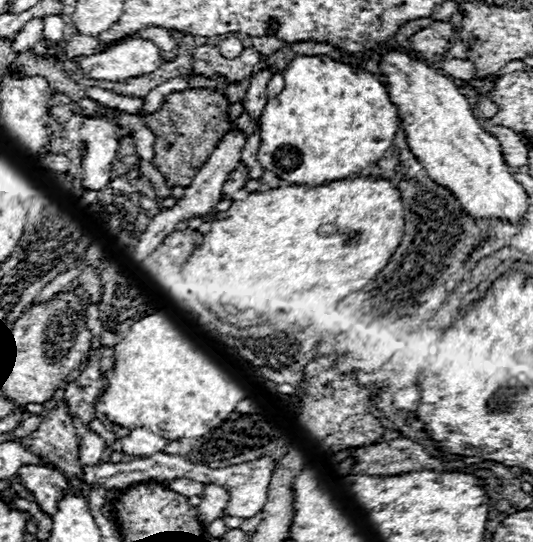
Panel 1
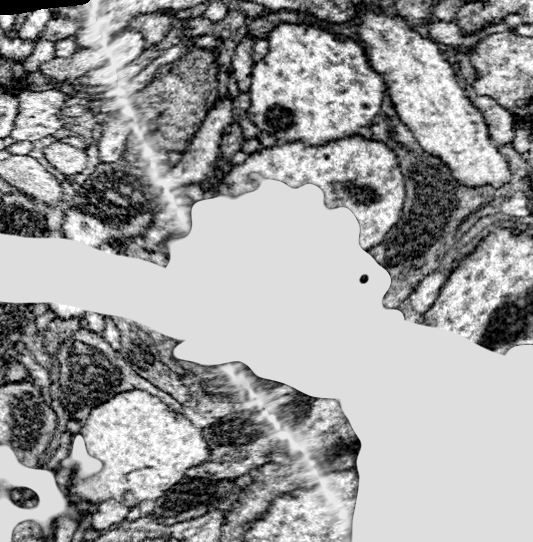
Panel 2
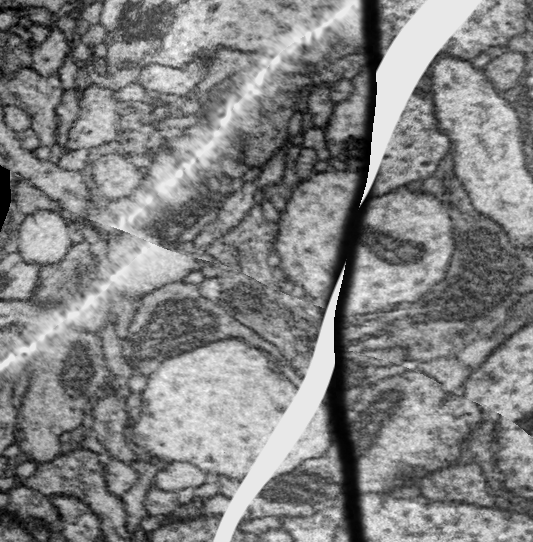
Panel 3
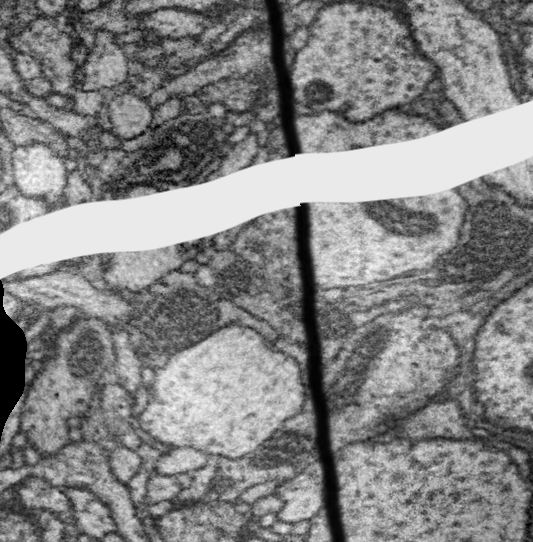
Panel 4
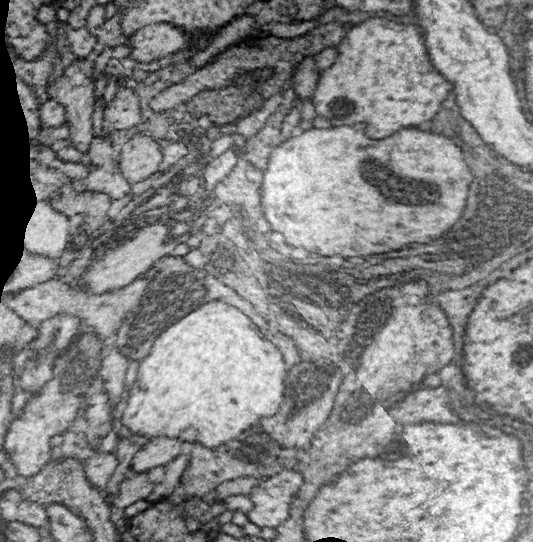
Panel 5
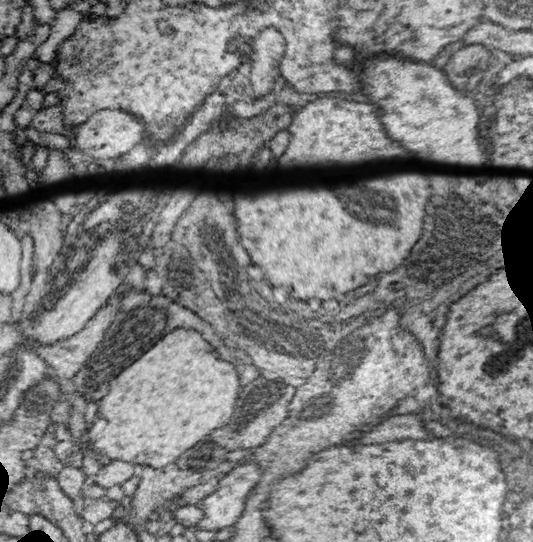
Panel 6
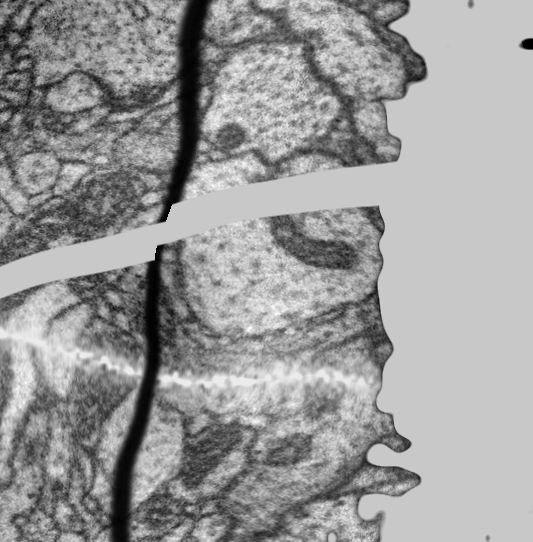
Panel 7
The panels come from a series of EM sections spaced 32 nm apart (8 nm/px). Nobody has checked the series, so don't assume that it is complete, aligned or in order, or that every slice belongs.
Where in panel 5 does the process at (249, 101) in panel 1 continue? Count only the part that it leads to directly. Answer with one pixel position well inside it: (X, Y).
(307, 75)

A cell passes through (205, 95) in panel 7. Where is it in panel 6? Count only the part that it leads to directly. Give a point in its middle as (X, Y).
(279, 145)

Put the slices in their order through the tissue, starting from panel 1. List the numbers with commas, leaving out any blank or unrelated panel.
1, 2, 3, 4, 5, 6, 7

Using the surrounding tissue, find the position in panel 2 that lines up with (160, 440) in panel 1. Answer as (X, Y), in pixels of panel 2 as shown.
(123, 508)

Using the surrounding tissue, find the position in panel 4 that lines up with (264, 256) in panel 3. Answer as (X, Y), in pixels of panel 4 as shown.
(285, 247)

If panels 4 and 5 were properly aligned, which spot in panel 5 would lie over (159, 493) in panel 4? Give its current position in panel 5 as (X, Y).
(133, 491)

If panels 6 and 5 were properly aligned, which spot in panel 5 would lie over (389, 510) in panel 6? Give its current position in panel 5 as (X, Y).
(424, 528)

